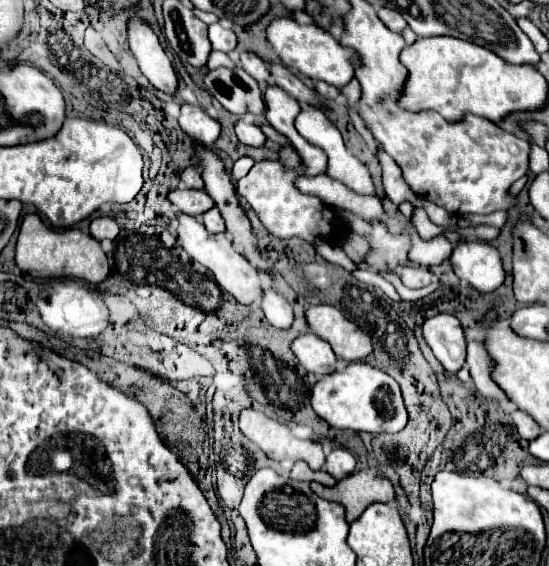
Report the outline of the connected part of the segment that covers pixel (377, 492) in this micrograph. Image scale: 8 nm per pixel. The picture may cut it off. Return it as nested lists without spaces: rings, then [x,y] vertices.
[[[362,469],[358,473],[352,473],[350,477],[338,481],[334,487],[324,487],[316,481],[310,483],[310,487],[318,497],[344,505],[348,523],[356,521],[364,513],[364,509],[376,501],[394,501],[392,483],[374,469]]]

